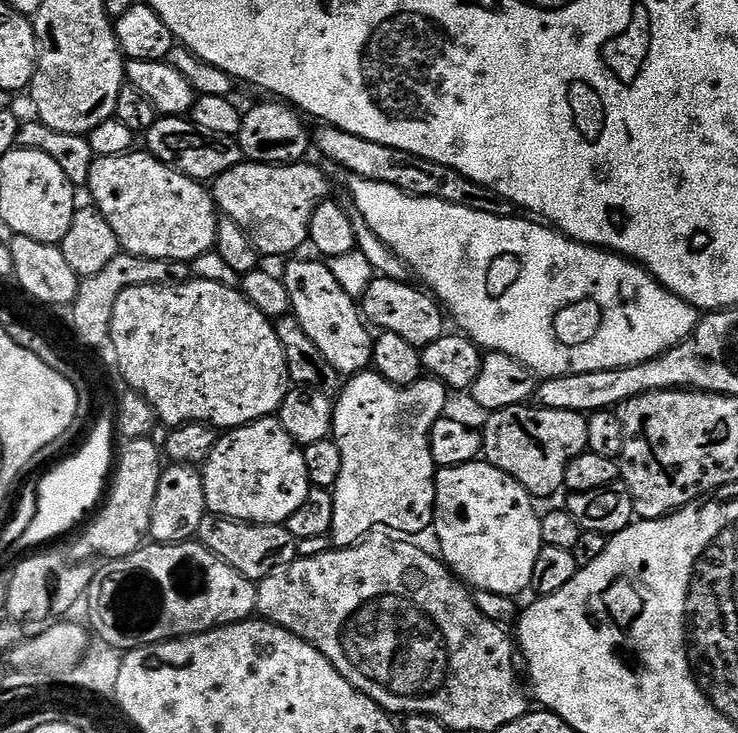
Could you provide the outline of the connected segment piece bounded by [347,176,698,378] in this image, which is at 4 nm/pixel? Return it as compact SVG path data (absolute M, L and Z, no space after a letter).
M357 176L351 177L347 181L348 188L352 191L352 200L356 203L355 211L362 218L366 218L366 222L370 226L370 230L374 230L374 234L378 234L378 238L382 238L382 242L386 242L386 246L390 246L390 250L394 252L402 260L404 264L407 264L409 269L414 273L414 276L417 276L419 283L423 285L425 289L431 295L435 296L437 301L447 311L450 313L451 319L452 316L454 319L460 323L459 331L465 336L469 336L475 344L476 347L481 350L491 350L494 352L505 352L510 354L510 358L514 358L518 362L522 362L522 366L526 366L529 370L532 371L537 377L547 378L549 376L565 376L566 374L586 374L587 372L593 372L594 370L614 370L615 368L629 368L635 364L644 364L648 360L655 360L656 357L660 356L664 352L669 352L670 349L676 348L684 340L687 340L691 336L693 330L696 329L696 321L698 319L697 309L693 308L691 304L688 304L682 298L678 298L672 292L668 292L665 288L662 287L658 281L648 272L644 271L639 264L623 257L617 256L615 252L607 251L603 248L594 248L590 244L579 244L576 240L569 240L567 236L562 232L557 232L555 228L549 226L544 222L537 222L532 218L524 218L528 220L516 220L515 215L511 216L495 216L494 214L482 214L478 210L470 210L466 206L454 206L450 202L442 202L441 200L435 200L434 198L422 198L421 196L405 196L402 190L398 190L394 186L386 186L382 182L370 182L366 178L358 178Z

